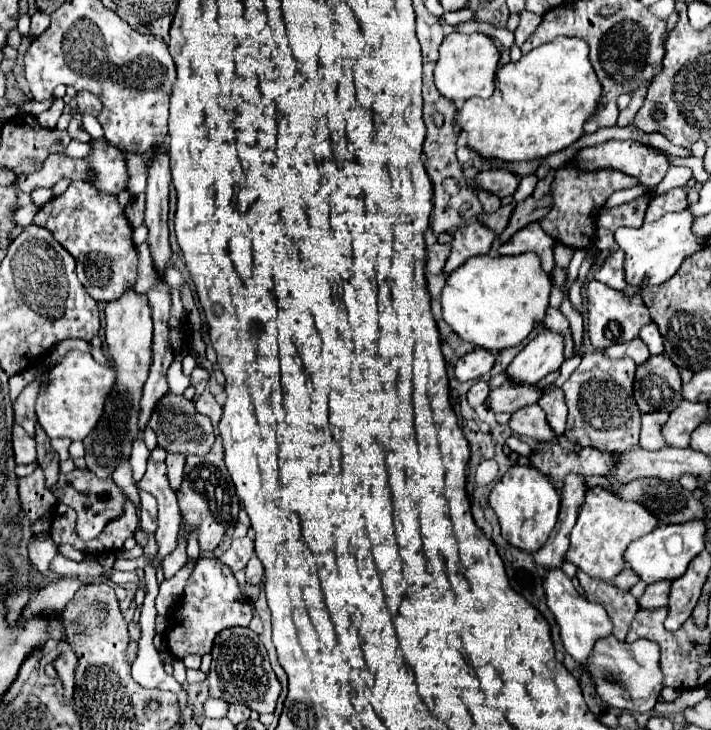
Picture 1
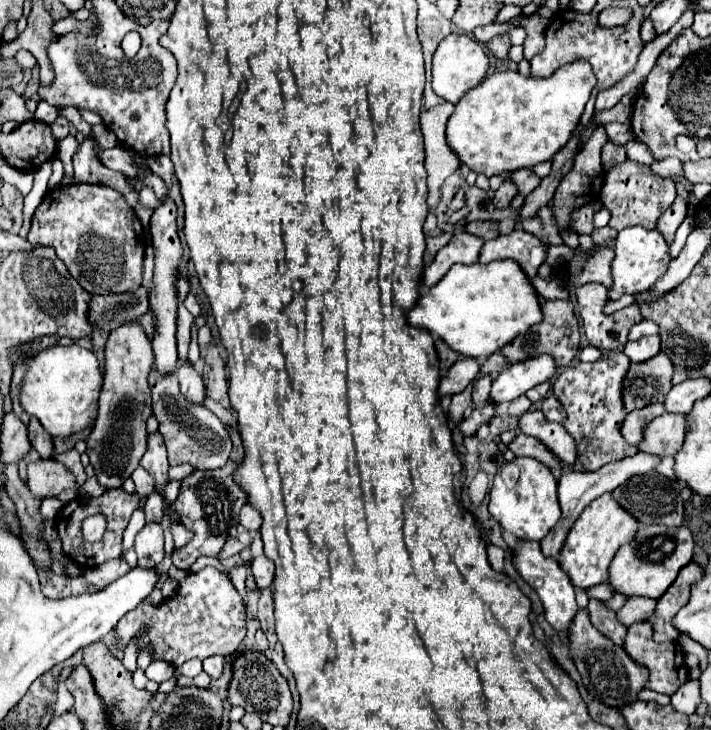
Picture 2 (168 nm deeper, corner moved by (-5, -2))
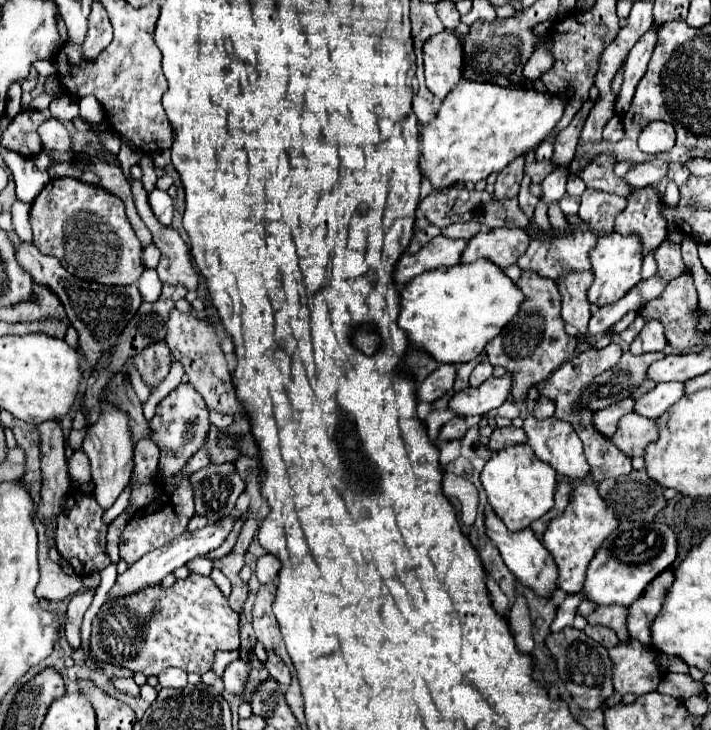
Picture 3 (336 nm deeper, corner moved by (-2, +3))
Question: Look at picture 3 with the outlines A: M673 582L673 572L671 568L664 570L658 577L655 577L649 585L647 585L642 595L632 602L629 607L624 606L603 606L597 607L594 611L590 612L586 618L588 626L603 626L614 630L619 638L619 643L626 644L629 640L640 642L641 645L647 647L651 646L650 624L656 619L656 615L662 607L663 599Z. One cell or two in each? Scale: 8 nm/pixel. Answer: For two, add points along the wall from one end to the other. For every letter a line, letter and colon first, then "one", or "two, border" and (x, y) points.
A: two, border (627, 608), (624, 624), (630, 639)

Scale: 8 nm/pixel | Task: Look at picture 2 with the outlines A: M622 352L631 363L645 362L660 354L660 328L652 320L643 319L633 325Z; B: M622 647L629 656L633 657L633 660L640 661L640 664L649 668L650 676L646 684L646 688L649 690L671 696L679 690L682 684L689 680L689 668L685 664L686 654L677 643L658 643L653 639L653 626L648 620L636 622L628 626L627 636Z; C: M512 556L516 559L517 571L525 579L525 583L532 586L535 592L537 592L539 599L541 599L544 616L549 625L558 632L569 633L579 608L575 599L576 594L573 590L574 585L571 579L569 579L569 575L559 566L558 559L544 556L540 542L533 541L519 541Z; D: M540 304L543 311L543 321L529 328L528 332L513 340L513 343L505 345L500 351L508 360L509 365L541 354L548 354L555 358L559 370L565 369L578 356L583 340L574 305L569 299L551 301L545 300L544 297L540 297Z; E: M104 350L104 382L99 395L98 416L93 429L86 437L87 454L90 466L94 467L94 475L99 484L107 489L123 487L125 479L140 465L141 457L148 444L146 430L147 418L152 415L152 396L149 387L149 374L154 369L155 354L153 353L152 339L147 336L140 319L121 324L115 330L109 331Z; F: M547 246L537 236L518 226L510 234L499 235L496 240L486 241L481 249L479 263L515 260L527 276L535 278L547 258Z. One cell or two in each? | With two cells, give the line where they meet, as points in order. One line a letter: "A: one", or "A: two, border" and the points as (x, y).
A: two, border (659, 335), (647, 335), (628, 341)
B: one
C: one
D: one
E: one
F: one

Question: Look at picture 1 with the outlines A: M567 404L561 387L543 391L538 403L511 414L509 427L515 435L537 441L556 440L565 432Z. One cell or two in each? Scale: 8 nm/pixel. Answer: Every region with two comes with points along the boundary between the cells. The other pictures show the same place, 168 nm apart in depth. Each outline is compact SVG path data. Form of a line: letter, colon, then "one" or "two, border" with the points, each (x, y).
A: two, border (538, 403), (545, 414), (548, 424), (557, 436)

